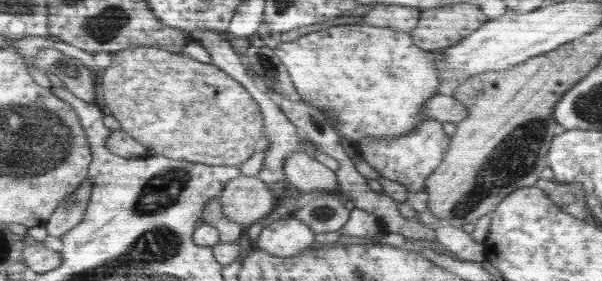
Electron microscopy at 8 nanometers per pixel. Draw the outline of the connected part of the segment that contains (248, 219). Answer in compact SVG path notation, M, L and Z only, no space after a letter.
M257 175L232 178L219 195L223 217L248 228L274 210L276 196Z

